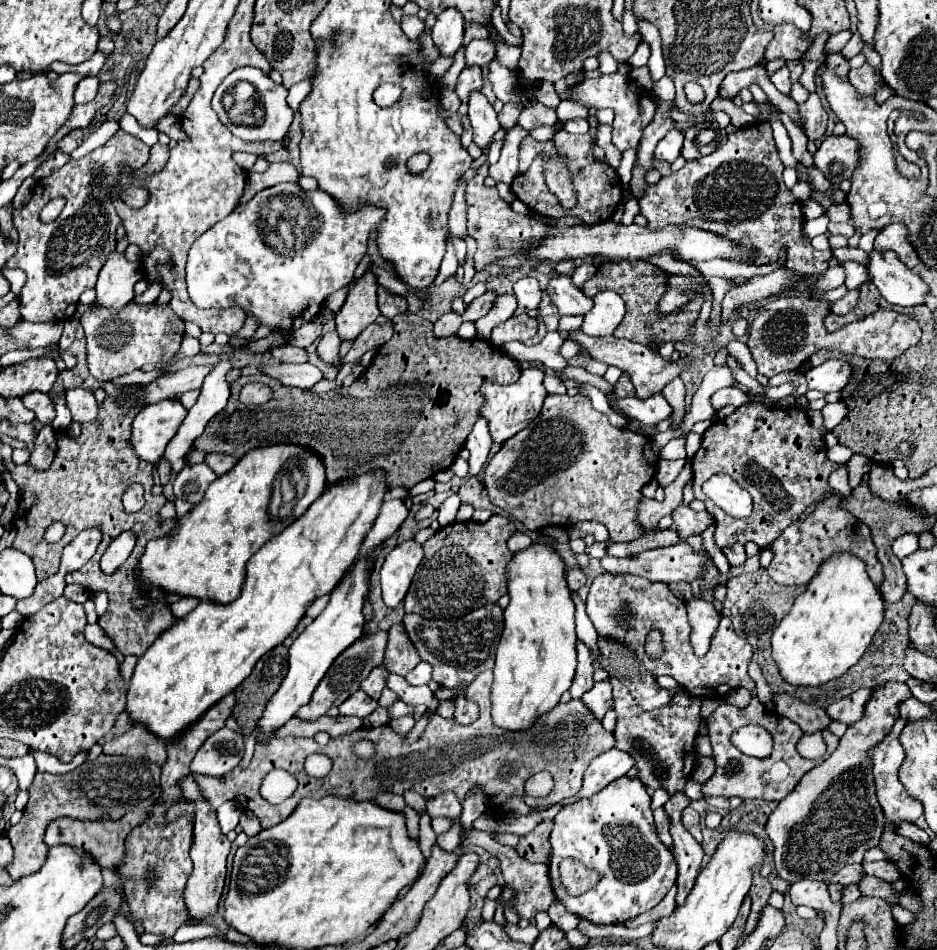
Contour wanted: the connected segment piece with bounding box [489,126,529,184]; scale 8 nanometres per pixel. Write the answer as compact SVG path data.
M513 126L509 132L507 132L507 140L505 140L505 146L501 150L501 158L495 166L489 166L489 176L499 184L499 182L505 182L505 184L511 184L511 180L519 174L519 168L517 168L517 154L519 154L519 142L527 136L529 132L527 130L521 130L521 126Z

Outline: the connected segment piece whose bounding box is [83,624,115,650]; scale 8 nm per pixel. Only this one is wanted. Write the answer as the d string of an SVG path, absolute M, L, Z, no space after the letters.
M87 624L83 632L85 632L85 638L87 638L91 644L101 646L101 648L107 648L107 650L115 648L113 642L111 642L111 640L105 636L105 632L99 628L99 624Z

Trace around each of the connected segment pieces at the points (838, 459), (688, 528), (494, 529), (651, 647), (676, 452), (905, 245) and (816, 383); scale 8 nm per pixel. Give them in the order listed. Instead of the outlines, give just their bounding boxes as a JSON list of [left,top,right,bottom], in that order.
[[826,444,854,464],[673,504,715,540],[403,514,515,618],[647,632,663,658],[659,438,685,458],[875,224,919,268],[805,358,851,392]]

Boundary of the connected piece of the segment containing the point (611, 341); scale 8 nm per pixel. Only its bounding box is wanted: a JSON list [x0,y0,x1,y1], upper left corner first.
[569,330,689,400]

